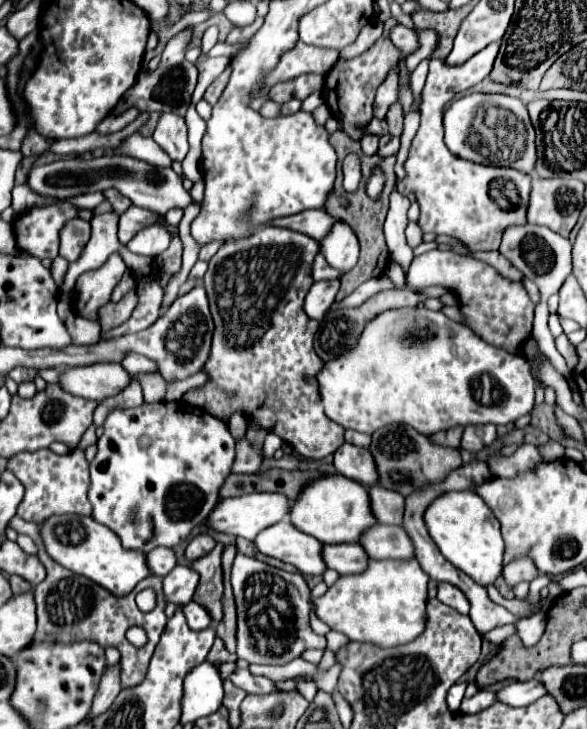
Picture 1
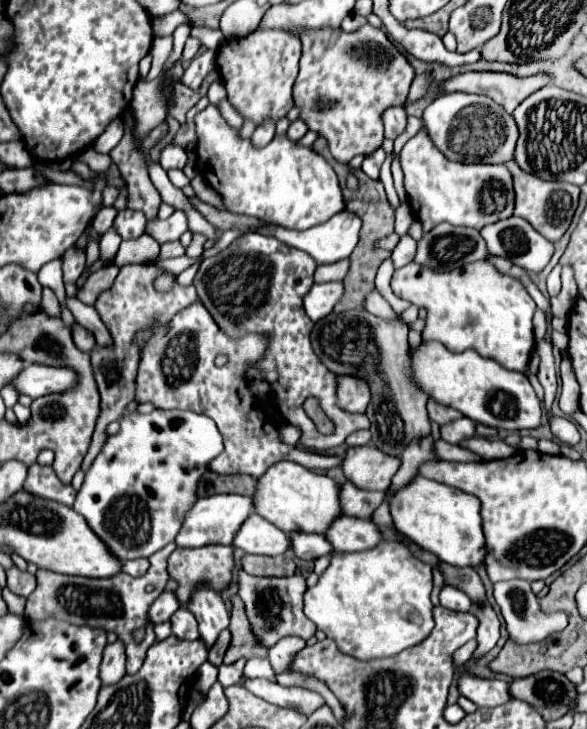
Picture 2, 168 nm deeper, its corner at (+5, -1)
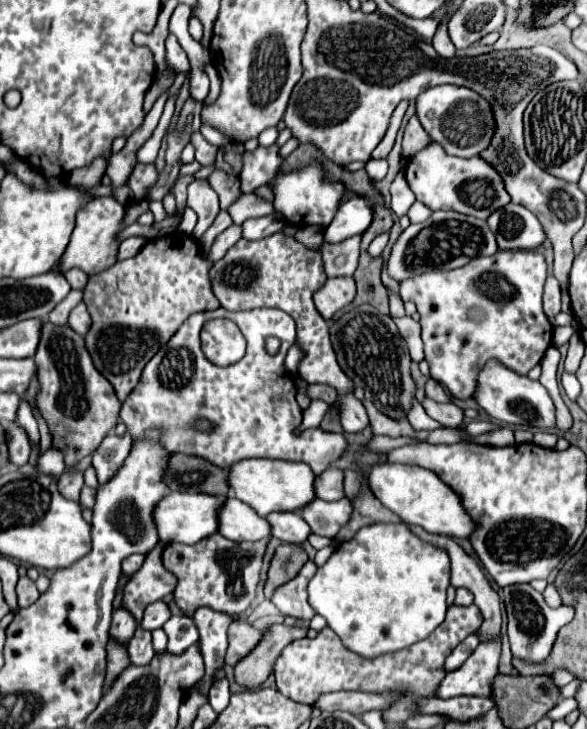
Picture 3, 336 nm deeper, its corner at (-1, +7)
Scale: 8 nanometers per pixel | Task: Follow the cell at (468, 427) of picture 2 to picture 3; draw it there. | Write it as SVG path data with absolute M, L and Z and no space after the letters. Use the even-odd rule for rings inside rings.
M425 398L423 400L423 408L425 412L437 420L439 424L447 426L447 428L457 428L457 426L463 426L463 410L457 408L453 402L447 402L447 404L439 404L435 400L429 400Z

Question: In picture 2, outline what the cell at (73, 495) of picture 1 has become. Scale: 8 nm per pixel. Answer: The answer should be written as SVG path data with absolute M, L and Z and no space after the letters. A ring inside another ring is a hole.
M33 464L33 468L27 472L27 480L23 484L25 492L31 492L33 496L45 498L45 500L55 500L65 506L73 506L77 490L71 484L65 484L57 478L53 468L49 466L47 470L41 468L41 464Z

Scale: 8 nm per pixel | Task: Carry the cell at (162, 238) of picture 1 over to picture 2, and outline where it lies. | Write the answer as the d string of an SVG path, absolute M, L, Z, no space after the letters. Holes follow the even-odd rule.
M143 234L139 238L121 242L119 252L115 256L115 264L117 266L125 266L125 264L133 264L133 262L147 264L147 262L153 262L157 256L159 256L157 242L151 236Z

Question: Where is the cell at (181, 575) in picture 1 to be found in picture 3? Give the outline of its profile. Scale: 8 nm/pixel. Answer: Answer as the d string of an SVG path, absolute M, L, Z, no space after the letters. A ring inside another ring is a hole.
M155 602L145 608L145 614L143 614L143 620L139 622L139 626L153 632L155 628L161 628L169 620L169 616L171 616L169 606L165 602Z

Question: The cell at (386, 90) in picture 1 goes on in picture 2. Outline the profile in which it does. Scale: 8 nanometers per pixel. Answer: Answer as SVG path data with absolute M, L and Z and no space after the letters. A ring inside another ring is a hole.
M393 106L393 108L385 110L385 116L383 116L385 138L395 140L405 130L405 124L407 124L407 114L401 106Z

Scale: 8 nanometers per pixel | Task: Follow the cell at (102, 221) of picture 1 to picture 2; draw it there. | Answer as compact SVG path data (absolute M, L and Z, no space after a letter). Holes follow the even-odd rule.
M101 208L101 210L99 210L99 214L97 214L95 220L93 220L93 228L95 228L95 232L97 232L99 236L103 236L103 234L113 226L115 214L117 214L115 208Z

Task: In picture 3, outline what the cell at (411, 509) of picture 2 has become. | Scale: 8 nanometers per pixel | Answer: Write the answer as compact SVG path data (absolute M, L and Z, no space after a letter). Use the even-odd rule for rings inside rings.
M379 462L371 466L367 480L375 498L385 508L391 508L391 512L395 512L407 524L421 526L431 534L457 536L457 538L467 538L475 528L473 520L463 510L459 496L447 484L443 484L439 476L435 476L435 472L427 468L395 464L395 462Z

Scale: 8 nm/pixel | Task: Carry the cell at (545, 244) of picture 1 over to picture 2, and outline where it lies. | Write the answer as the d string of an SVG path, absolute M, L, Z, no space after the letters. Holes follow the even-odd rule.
M517 216L485 226L481 236L487 242L489 254L503 256L527 272L541 272L555 252L553 242Z

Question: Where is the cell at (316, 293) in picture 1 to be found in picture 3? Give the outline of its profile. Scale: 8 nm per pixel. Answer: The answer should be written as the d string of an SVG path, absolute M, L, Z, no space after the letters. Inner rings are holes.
M349 276L329 278L323 288L319 288L313 296L319 314L325 320L331 320L335 312L349 306L355 298L355 280Z

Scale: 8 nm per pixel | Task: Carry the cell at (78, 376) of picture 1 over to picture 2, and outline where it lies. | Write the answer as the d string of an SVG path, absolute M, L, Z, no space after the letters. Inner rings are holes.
M31 364L21 370L13 378L13 386L21 392L31 396L33 400L39 396L47 396L53 392L67 392L77 386L77 372L73 368L57 368L47 364Z

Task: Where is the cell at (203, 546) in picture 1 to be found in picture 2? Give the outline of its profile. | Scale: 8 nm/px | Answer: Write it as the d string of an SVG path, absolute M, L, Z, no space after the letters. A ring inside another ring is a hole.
M201 546L201 548L177 548L169 556L167 572L179 582L177 598L185 606L193 588L203 580L213 588L223 590L233 574L233 548L231 546Z

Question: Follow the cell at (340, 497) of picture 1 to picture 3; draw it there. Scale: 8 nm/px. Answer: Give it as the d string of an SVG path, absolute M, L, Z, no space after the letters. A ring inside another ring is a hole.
M241 460L227 470L227 484L235 492L235 498L251 506L259 516L269 512L293 512L309 504L313 494L313 472L307 464L285 460Z

